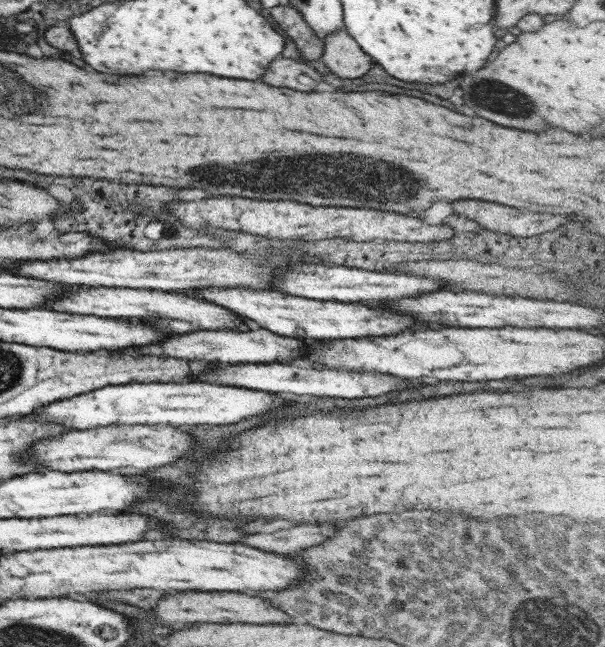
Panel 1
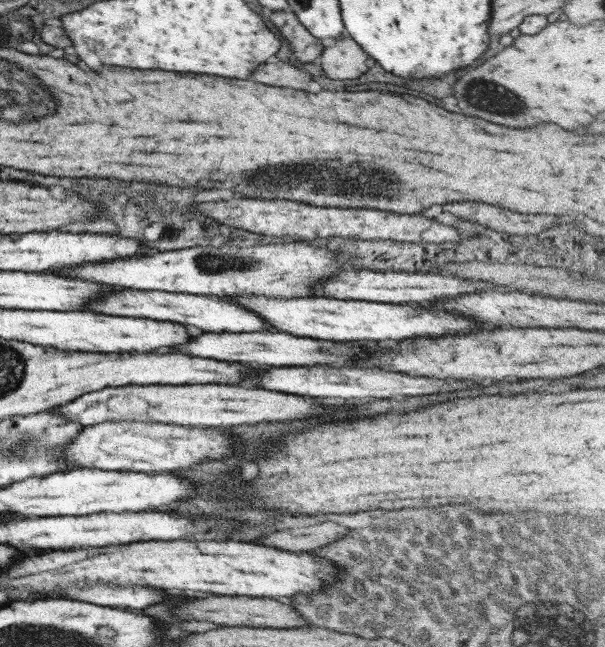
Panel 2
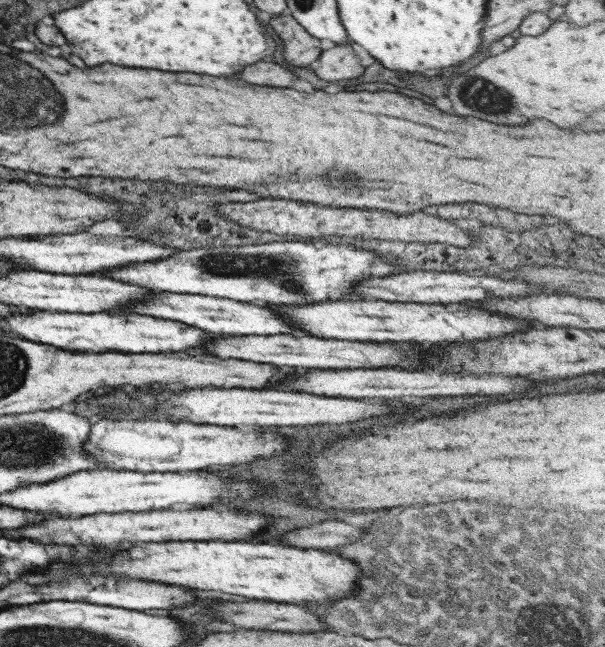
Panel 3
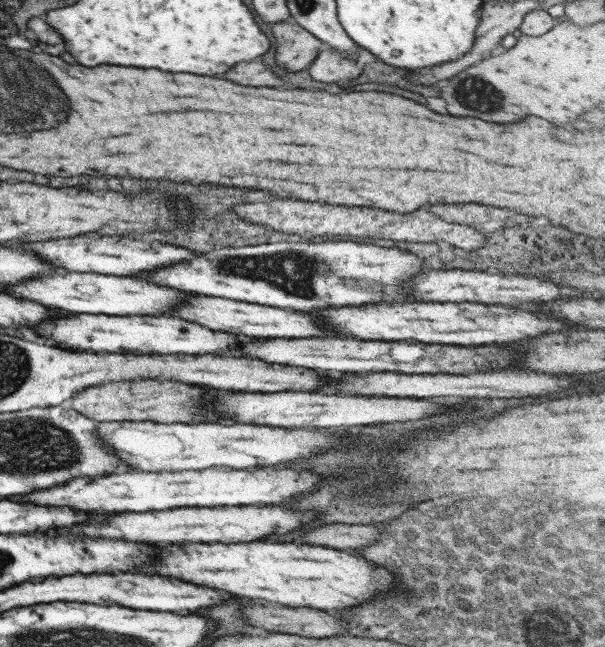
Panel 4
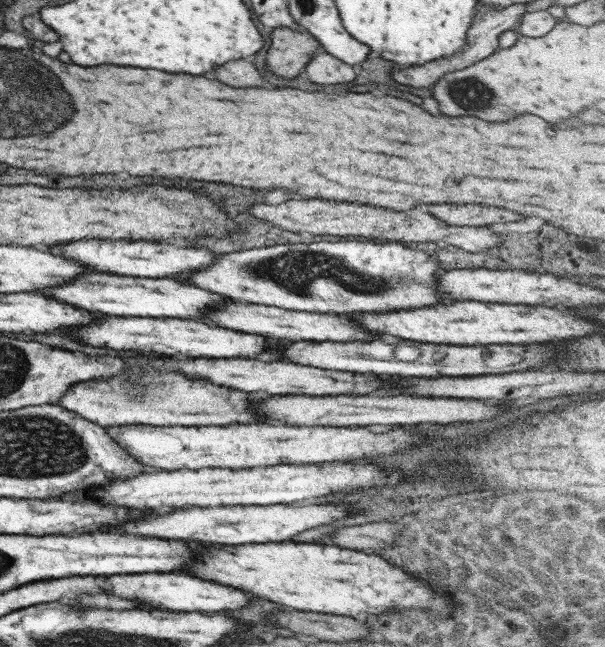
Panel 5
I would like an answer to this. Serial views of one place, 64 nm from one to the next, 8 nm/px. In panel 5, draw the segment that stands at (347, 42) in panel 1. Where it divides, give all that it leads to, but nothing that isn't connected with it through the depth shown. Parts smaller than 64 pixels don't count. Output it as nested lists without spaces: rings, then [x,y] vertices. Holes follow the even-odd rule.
[[[327,52],[311,58],[306,65],[306,74],[316,84],[342,84],[356,78],[352,66]]]

